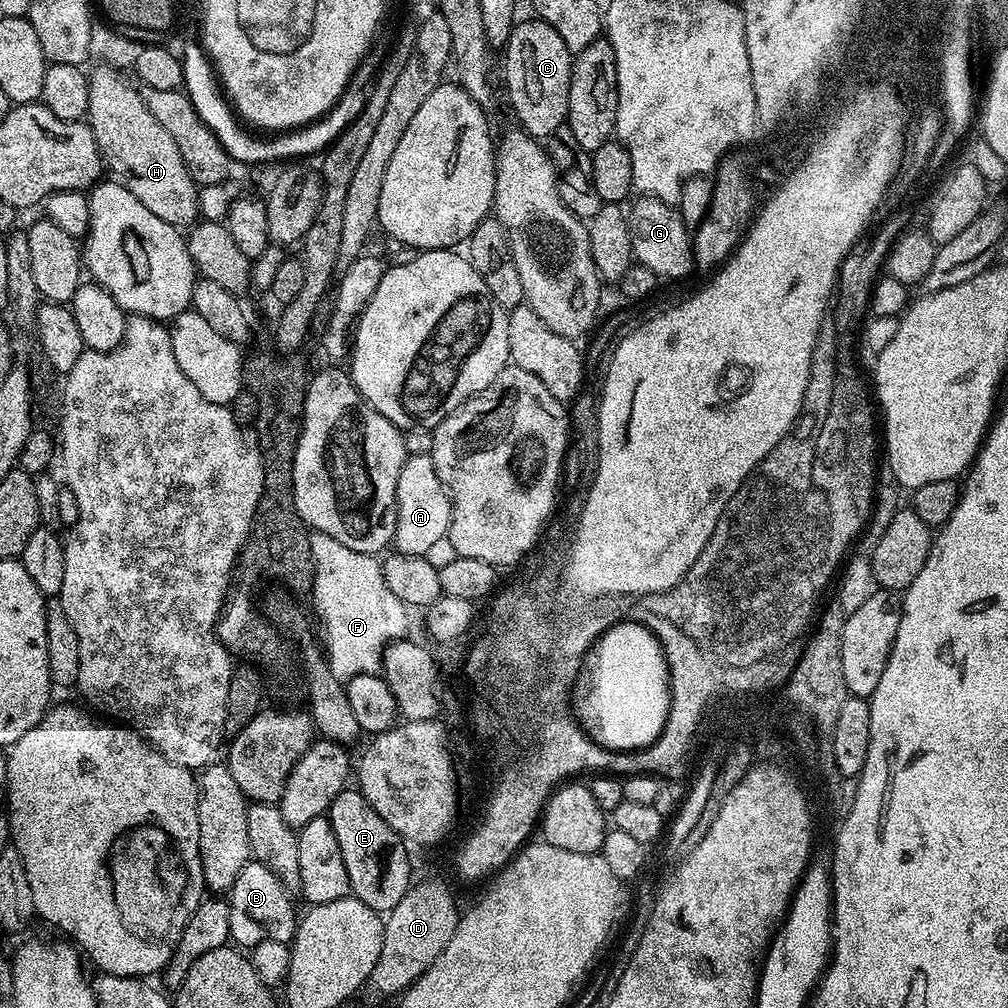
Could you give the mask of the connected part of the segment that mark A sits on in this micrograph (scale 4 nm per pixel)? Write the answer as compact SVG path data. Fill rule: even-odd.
M409 455L398 474L396 507L394 509L396 529L390 538L396 544L395 551L401 556L423 556L434 542L445 539L452 521L452 502L444 490L444 484L434 470L431 455Z

